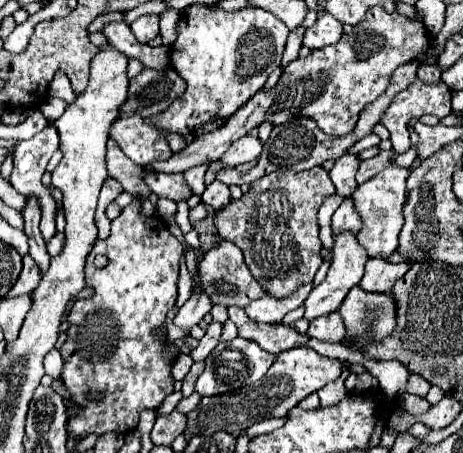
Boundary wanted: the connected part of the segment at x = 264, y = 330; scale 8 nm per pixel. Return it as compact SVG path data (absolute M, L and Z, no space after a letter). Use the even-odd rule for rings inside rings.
M229 306L229 318L237 324L239 336L257 342L263 350L267 350L271 354L279 354L283 350L305 346L309 342L309 336L307 334L299 334L293 326L253 322L245 314L245 310L235 308L235 306Z

